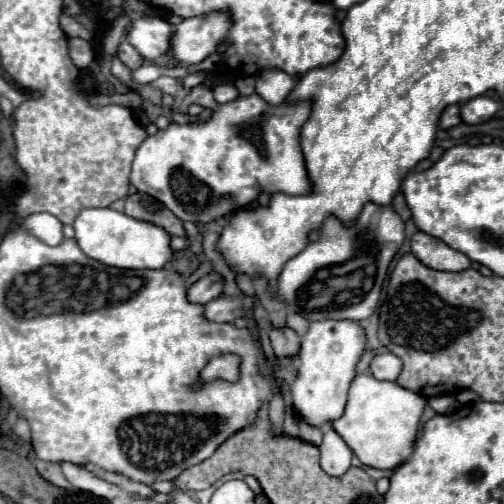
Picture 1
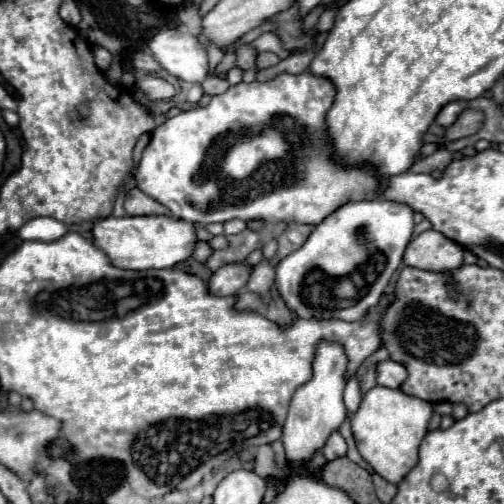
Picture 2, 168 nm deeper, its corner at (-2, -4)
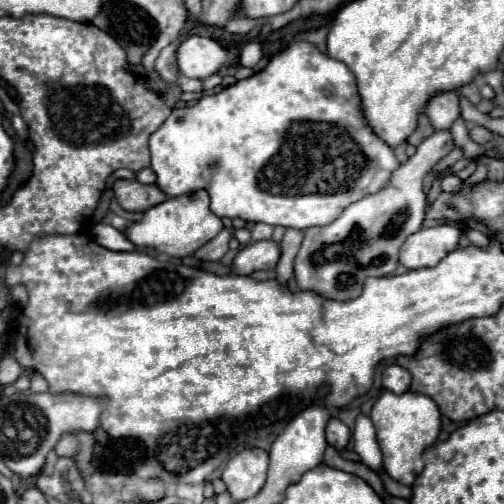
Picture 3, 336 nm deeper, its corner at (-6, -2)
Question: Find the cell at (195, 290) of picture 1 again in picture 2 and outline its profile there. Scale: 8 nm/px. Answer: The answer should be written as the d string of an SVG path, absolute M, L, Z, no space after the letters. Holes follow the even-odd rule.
M223 265L211 275L211 279L207 281L207 289L211 295L219 295L219 297L235 295L241 289L245 289L249 273L251 273L251 267Z

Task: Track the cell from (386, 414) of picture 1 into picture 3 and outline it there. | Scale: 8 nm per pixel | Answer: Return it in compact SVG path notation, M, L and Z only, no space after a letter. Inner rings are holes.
M383 391L371 409L371 421L377 431L377 441L383 453L383 467L387 475L403 485L413 485L423 471L423 453L435 445L441 431L441 413L437 403L421 393L405 391L395 395Z

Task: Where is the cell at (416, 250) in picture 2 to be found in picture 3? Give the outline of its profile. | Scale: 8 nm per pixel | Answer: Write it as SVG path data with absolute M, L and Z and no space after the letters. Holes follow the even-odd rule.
M439 225L419 229L401 245L399 263L407 269L435 267L447 253L459 247L459 227Z

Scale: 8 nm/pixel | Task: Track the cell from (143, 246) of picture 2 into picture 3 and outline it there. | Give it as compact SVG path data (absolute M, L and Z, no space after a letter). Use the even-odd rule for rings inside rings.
M201 189L191 195L169 197L167 201L151 207L149 211L145 211L143 221L133 223L125 235L137 247L153 247L169 257L187 257L193 255L199 247L203 247L207 241L211 241L221 229L223 223L219 217L215 217L215 213L211 213L209 195Z

